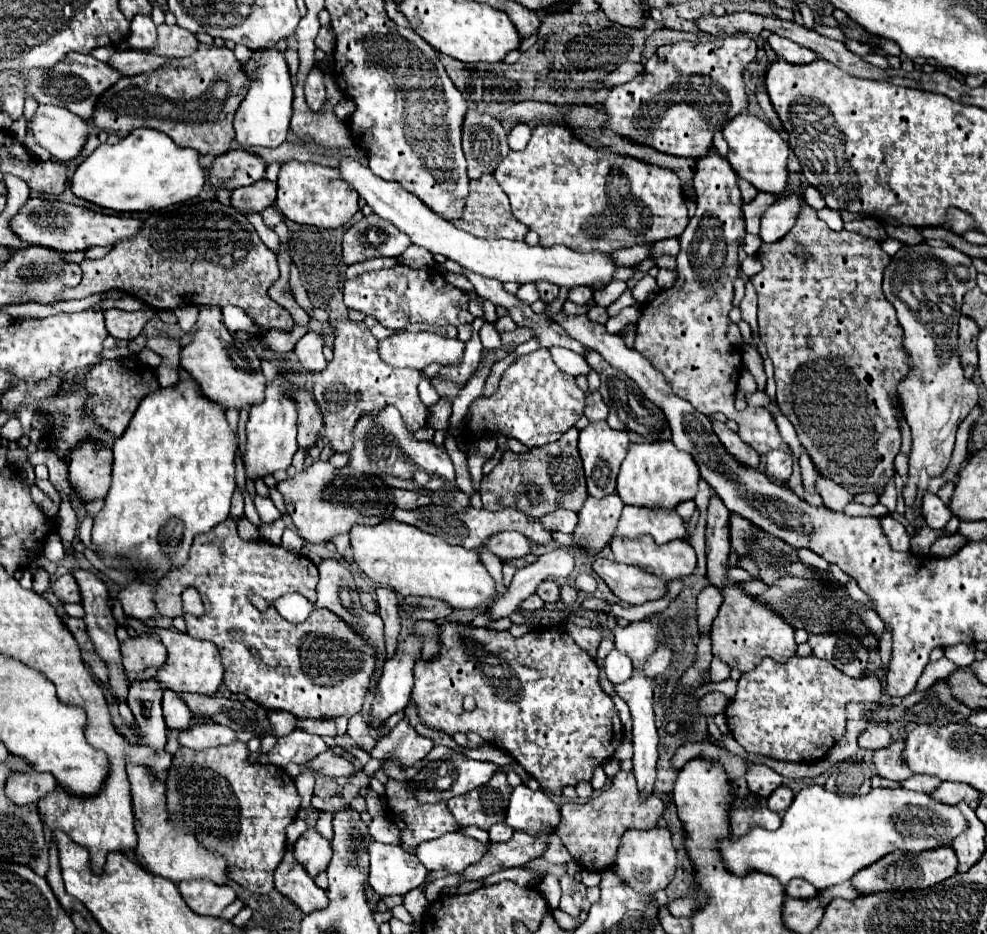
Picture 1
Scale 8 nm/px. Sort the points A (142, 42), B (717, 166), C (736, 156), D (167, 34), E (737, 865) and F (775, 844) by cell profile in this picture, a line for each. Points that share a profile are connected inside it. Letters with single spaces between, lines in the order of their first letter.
A
B
C
D
E F

